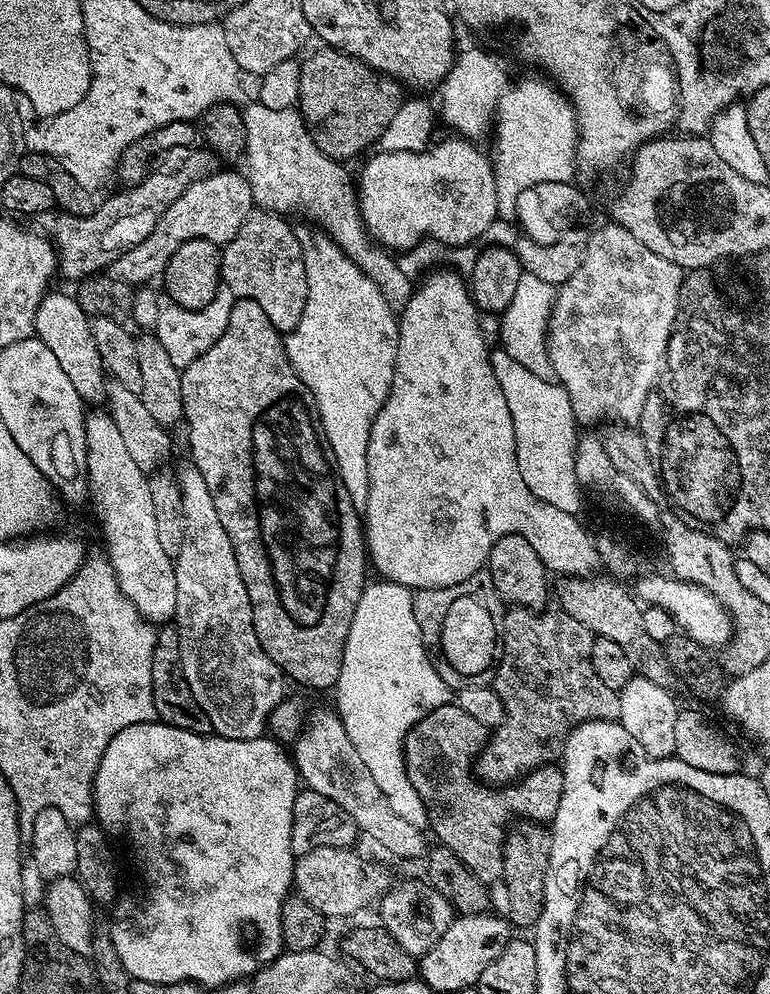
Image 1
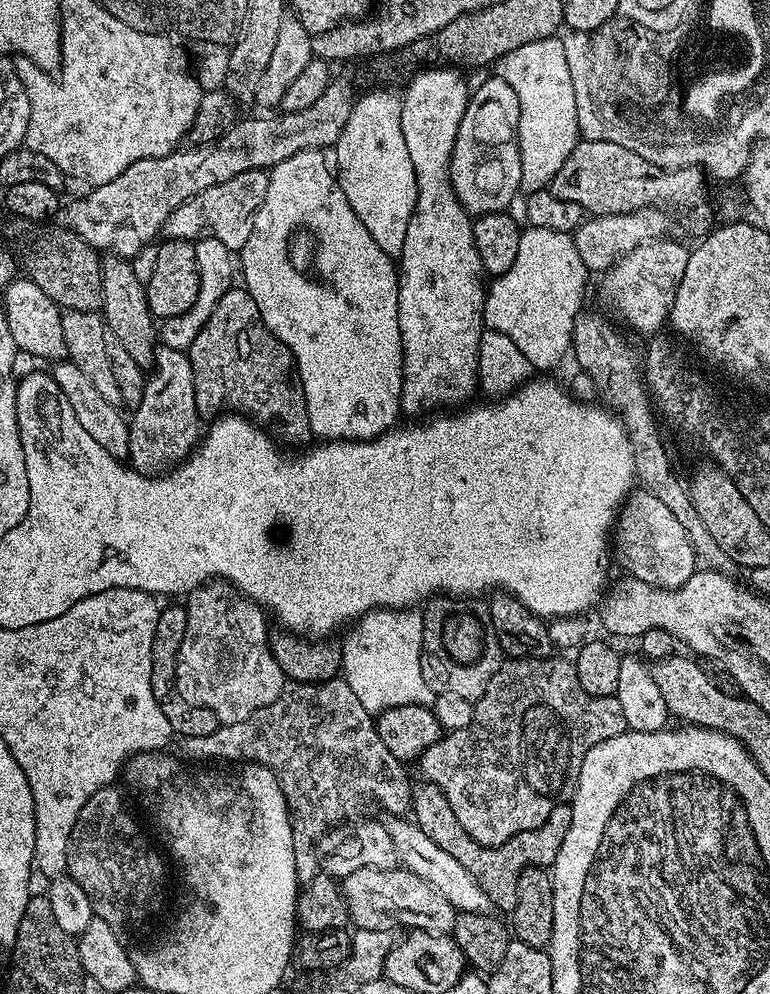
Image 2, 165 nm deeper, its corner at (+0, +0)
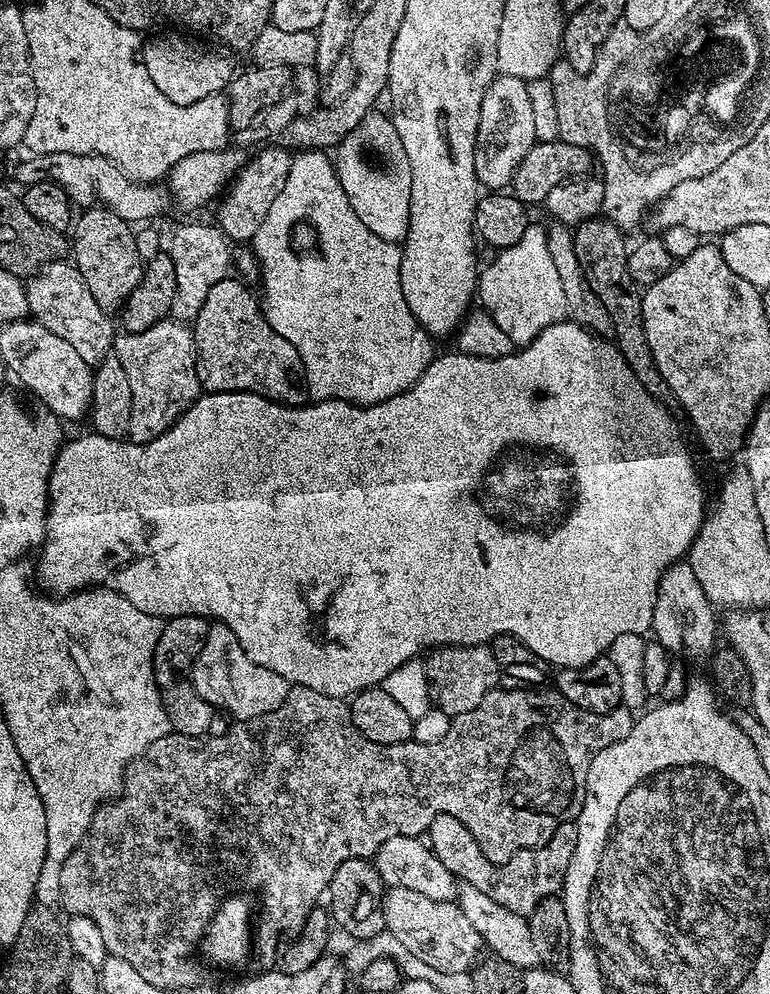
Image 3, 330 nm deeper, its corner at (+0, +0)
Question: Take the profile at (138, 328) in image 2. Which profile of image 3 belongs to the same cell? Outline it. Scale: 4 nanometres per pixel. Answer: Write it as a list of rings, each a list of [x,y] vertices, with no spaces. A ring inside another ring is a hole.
[[[97,206],[83,209],[71,232],[70,256],[71,252],[73,256],[71,259],[81,272],[87,288],[94,294],[95,301],[109,314],[123,309],[124,301],[130,298],[134,286],[138,286],[145,265],[135,246],[136,233],[133,225],[118,214],[114,214],[109,208]]]

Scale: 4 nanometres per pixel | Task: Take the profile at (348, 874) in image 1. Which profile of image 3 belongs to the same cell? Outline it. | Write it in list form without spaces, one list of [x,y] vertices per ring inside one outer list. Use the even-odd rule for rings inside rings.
[[[388,888],[384,893],[384,927],[394,934],[411,954],[420,956],[426,966],[446,970],[446,974],[468,972],[481,959],[482,941],[478,930],[462,914],[459,903],[434,902],[426,894],[405,888]]]

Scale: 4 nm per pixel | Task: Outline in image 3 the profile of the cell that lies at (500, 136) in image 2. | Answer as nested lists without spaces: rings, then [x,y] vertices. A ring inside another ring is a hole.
[[[497,75],[482,98],[482,110],[478,114],[474,170],[481,185],[488,190],[507,189],[514,178],[514,170],[518,170],[518,162],[526,158],[536,143],[538,141],[534,134],[534,110],[530,107],[528,81]]]

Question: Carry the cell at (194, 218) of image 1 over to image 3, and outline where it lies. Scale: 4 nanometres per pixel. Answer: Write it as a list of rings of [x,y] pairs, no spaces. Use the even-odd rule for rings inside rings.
[[[283,146],[277,148],[264,148],[256,157],[249,159],[237,174],[236,179],[227,189],[224,201],[221,199],[220,220],[218,227],[229,241],[251,242],[258,234],[258,226],[270,214],[270,206],[274,206],[274,198],[282,191],[282,186],[286,186],[286,178],[290,174],[293,153]]]

